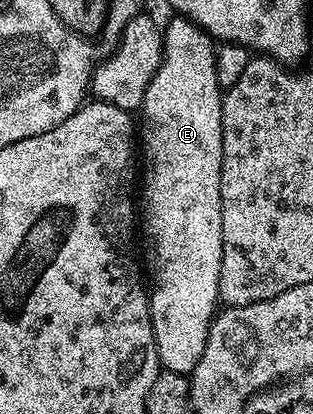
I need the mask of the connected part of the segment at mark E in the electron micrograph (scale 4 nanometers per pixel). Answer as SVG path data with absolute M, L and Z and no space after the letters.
M174 16L171 19L162 30L162 66L156 76L152 76L140 107L140 154L146 157L146 183L140 186L140 234L146 237L146 254L150 257L148 278L154 281L154 290L152 286L148 297L159 367L189 376L193 374L196 364L200 364L200 356L204 356L210 323L214 321L220 306L220 168L224 91L218 82L215 39L184 17Z

